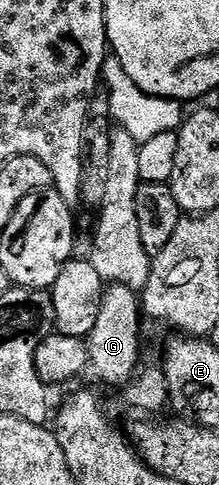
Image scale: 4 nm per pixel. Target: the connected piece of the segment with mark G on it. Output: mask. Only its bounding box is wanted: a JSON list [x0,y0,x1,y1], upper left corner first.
[86,128,153,387]

